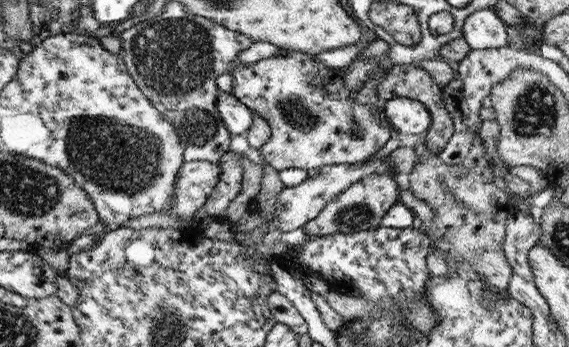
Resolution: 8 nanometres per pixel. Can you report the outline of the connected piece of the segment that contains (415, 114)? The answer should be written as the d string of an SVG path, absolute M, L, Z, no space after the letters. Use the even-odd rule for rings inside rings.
M397 97L382 104L388 121L404 136L423 134L431 129L432 115L417 99Z

